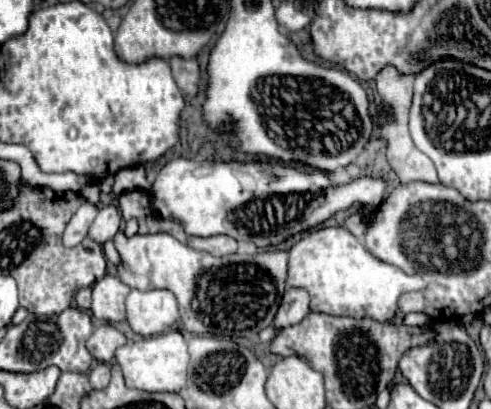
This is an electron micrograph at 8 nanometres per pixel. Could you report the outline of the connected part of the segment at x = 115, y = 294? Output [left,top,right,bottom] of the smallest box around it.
[91,275,131,323]

